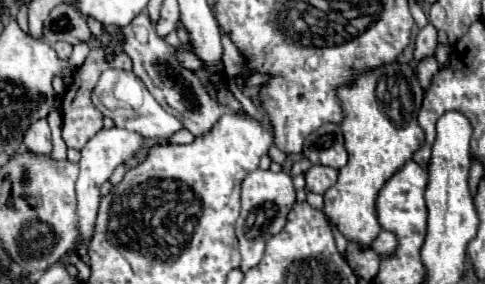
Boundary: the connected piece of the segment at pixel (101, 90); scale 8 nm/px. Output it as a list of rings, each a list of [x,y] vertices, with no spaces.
[[[108,68],[102,72],[96,88],[92,90],[92,104],[94,108],[98,108],[104,116],[114,120],[114,126],[118,128],[126,128],[130,132],[136,132],[144,138],[154,138],[154,140],[168,140],[176,130],[184,128],[182,122],[178,118],[174,118],[172,114],[168,114],[148,92],[148,88],[144,86],[144,82],[140,82],[140,78],[136,78],[134,72],[126,72],[126,70],[116,70],[116,68]]]

